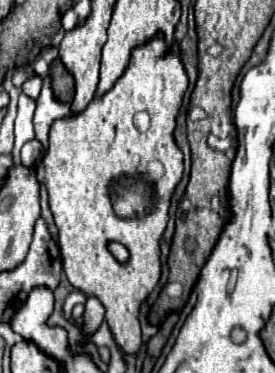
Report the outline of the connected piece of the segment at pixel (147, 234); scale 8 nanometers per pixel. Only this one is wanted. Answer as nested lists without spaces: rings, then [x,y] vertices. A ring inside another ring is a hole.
[[[153,36],[153,40],[145,40],[145,44],[139,44],[139,46],[133,50],[127,70],[123,72],[123,76],[115,82],[115,86],[113,86],[109,92],[105,92],[103,96],[95,98],[83,112],[79,112],[79,114],[69,114],[69,116],[65,116],[65,118],[57,118],[57,120],[51,124],[51,130],[49,130],[49,148],[47,148],[47,152],[45,152],[43,160],[41,160],[41,170],[39,170],[41,174],[39,174],[39,178],[41,178],[41,180],[45,182],[45,186],[47,186],[47,192],[49,192],[49,206],[51,206],[51,212],[53,212],[53,216],[55,216],[55,224],[57,224],[57,228],[59,228],[59,250],[61,250],[61,258],[63,258],[63,270],[65,270],[69,282],[73,284],[73,288],[81,290],[81,292],[87,294],[87,296],[97,296],[97,298],[101,300],[101,304],[103,304],[105,310],[107,310],[107,312],[105,312],[105,320],[107,320],[107,324],[109,324],[109,328],[111,328],[111,332],[113,332],[117,344],[119,344],[119,346],[123,348],[123,352],[127,352],[127,354],[133,354],[133,352],[137,352],[137,350],[141,348],[139,308],[141,308],[141,304],[145,302],[145,298],[153,292],[153,288],[155,288],[157,282],[159,282],[159,276],[161,276],[159,240],[161,240],[161,236],[163,236],[163,232],[165,232],[167,222],[169,222],[169,204],[171,204],[171,196],[173,196],[173,192],[175,192],[175,188],[177,188],[177,184],[179,184],[179,180],[181,180],[181,176],[183,176],[183,152],[179,150],[173,132],[175,132],[175,118],[177,118],[177,112],[179,112],[179,108],[181,108],[181,100],[183,100],[185,90],[187,90],[187,76],[185,76],[185,68],[183,68],[183,64],[181,64],[181,50],[179,50],[179,44],[173,42],[171,46],[167,46],[165,40],[161,40],[161,36]],[[139,110],[145,110],[145,112],[149,114],[149,118],[151,118],[151,126],[149,126],[145,132],[139,132],[139,130],[133,126],[133,116],[135,116]],[[149,164],[161,166],[161,172],[159,172],[159,174],[149,174]],[[117,200],[129,200],[129,216],[127,216],[127,218],[117,218],[117,216],[113,214],[113,204],[115,204]],[[109,240],[117,240],[117,242],[121,242],[121,244],[125,244],[125,246],[129,248],[131,258],[129,258],[127,266],[119,264],[119,262],[113,258],[113,254],[107,250],[105,244],[107,244]]]

